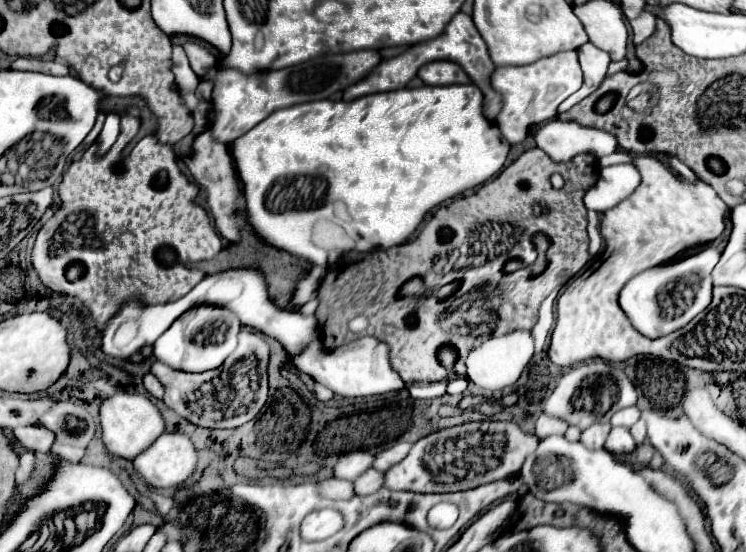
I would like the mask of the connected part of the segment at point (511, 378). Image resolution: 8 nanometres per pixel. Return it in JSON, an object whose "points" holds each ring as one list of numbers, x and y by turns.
{"points":[[518,329,518,331,512,331,512,333,500,335,500,337,490,337,480,347,476,347,476,349,470,351,470,355,466,359,468,379,474,381,478,387,488,389,488,391,504,389,504,387,514,385,518,381,518,377,522,375,522,371,530,363,532,355,534,355,534,337,532,337,532,331]]}

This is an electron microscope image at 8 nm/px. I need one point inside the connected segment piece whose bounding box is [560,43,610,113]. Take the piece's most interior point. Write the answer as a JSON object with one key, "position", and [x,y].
{"position":[594,62]}

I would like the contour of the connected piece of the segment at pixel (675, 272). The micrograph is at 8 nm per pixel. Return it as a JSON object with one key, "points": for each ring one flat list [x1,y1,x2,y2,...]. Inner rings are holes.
{"points":[[678,259,678,261,670,261,670,263,664,263,664,265,646,269,642,273,638,273,636,277,632,277,624,285,624,289,620,291,618,303,620,303,622,311,626,313,626,317,630,319,630,323,642,335,646,335,650,339,656,339,656,337,664,337,664,335,670,335,670,333,682,329,688,321,692,321,700,311,704,311,708,307,710,299,712,299,712,279,710,279,710,275,708,277,698,277,698,279,690,279,690,277,686,279,680,273,680,259],[680,279,682,279,682,285,678,285,680,287,678,299,674,301,670,297,668,303,664,299,660,301,660,295,664,293,668,283,670,281,678,281,680,283]]}

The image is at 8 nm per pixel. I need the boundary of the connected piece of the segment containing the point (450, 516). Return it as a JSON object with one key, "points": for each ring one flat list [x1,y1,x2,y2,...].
{"points":[[438,503,428,513,428,525,434,529,446,529,458,519,458,507,452,503]]}

